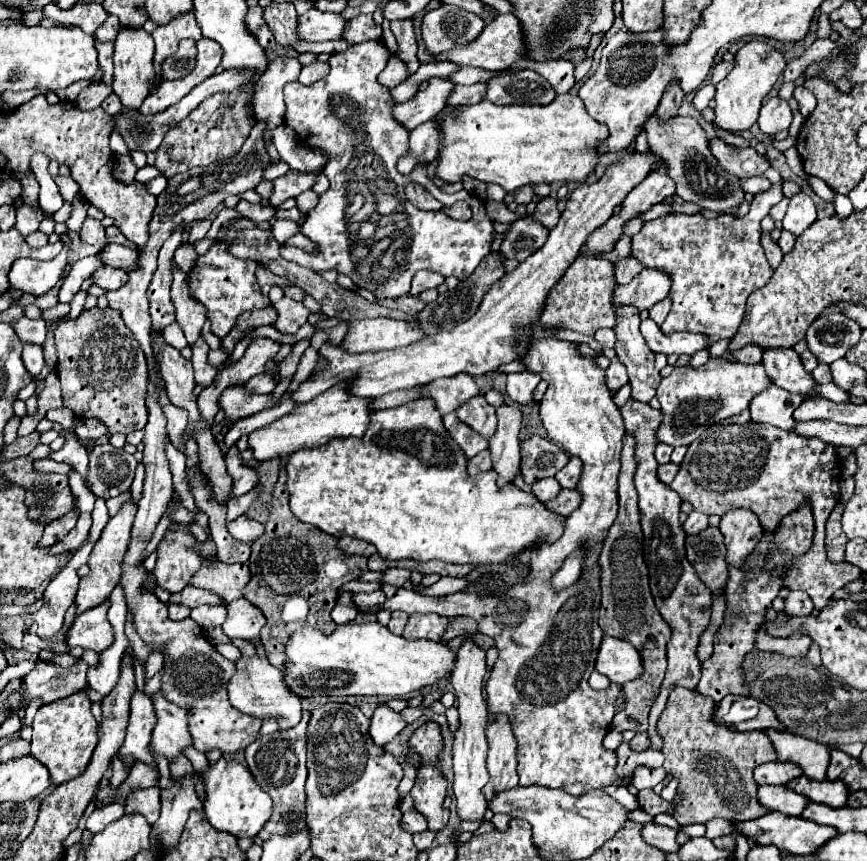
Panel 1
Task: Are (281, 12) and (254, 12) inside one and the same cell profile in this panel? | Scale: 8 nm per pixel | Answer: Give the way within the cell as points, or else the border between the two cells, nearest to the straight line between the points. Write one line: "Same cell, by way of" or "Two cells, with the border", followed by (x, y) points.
Two cells, with the border (264, 9), (263, 16), (265, 18), (266, 24), (269, 25), (270, 32), (273, 32), (274, 40), (276, 40), (278, 44)

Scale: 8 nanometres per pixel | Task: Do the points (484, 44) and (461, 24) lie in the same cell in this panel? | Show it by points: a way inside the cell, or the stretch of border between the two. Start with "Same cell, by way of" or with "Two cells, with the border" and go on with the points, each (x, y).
Two cells, with the border (436, 58), (451, 49), (456, 49), (458, 46), (465, 46), (471, 41), (475, 41), (482, 33), (486, 23)

